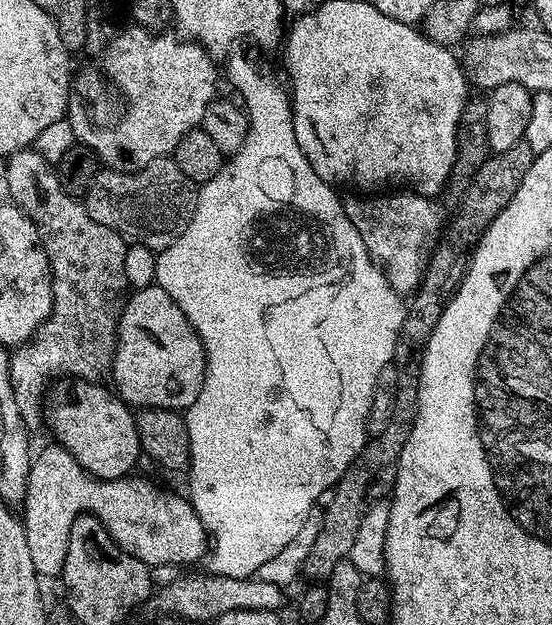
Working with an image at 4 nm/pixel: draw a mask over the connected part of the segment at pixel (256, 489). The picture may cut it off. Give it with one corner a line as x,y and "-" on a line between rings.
230,55
225,58
224,77
230,80
230,85
239,93
241,104
246,110
247,117
250,118
250,126
248,127
248,135
244,139
244,143
237,149
234,154
225,162
224,171
216,174
212,179
208,179
198,191
198,202
194,208
192,219
188,223
188,227
184,227
182,234
164,250
157,254
154,263
154,280
160,288
168,291
168,295
172,295
172,299
176,303
176,307
180,307
180,311
184,311
186,318
192,323
192,327
196,331
196,335
200,335
202,346
206,352
206,378
200,387
200,395
196,399
196,403
192,403
190,408
185,410
184,416
186,426
188,427
188,435
190,436
190,464
188,466
188,474
190,473
190,493
188,492
188,500
194,506
196,515
203,521
203,525
209,534
209,540
212,542
212,552
209,554
208,562
210,561
209,572
215,577
248,577
253,578
256,574
257,580
264,583
274,583
283,587
289,587
294,580
297,579
298,573
303,572
308,555
313,551
316,543
316,535
320,535
320,527
322,526
323,510
316,507
322,493
329,493
337,485
338,480
344,475
344,471
354,462
356,455
366,446
368,440
367,425
369,423
369,411
372,407
373,389
376,387
377,376
380,371
391,362
394,361
394,348
398,346
398,338
402,335
402,324
406,318
406,305
403,298
391,287
390,280
386,278
386,274
376,264
373,257
366,252
366,244
362,241
362,236
358,234
358,229
350,222
346,214
346,207
343,198
337,197
335,186
329,185
324,179
320,179
320,175
316,175
316,171
308,163
308,159
304,159
304,151
300,151
300,143
296,143
296,131
294,130
294,107
292,97
289,92
286,93
269,77
266,73
261,73
258,70
258,65
254,61
249,61
246,57
234,57

